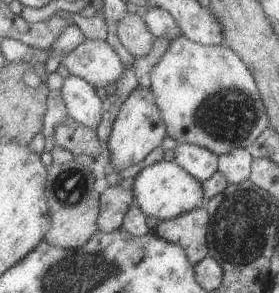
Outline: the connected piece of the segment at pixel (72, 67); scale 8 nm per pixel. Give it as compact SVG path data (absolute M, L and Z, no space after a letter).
M101 39L88 40L81 46L78 46L74 51L64 56L62 66L65 66L70 74L80 76L94 84L96 87L109 86L109 84L116 84L120 78L123 78L126 67L121 60L121 56L115 52L115 48Z

